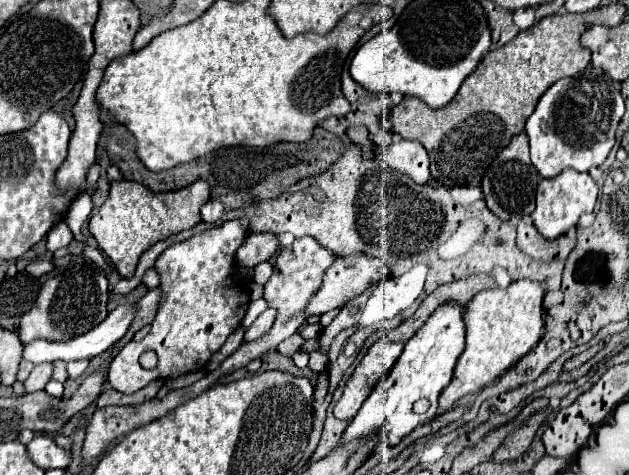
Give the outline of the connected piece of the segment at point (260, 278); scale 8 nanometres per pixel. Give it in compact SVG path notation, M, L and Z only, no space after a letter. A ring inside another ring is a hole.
M260 262L256 268L254 268L254 280L258 284L266 284L266 280L270 278L272 274L272 264L270 262Z

